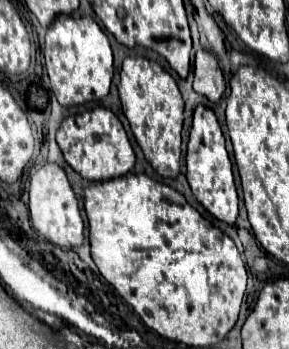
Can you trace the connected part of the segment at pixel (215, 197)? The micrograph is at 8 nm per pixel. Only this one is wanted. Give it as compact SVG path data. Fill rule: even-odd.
M198 105L194 109L194 123L190 131L188 151L186 151L186 177L194 197L204 205L204 209L216 219L234 225L238 217L238 193L232 175L232 163L228 151L224 147L224 135L220 123L210 107Z

